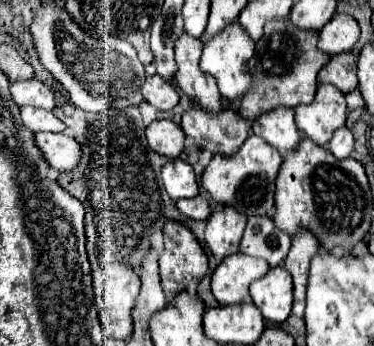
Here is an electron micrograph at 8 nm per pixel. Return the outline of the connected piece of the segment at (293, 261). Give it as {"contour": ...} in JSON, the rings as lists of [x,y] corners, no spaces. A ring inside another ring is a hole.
{"contour":[[[299,228],[293,234],[291,250],[285,258],[285,268],[293,276],[293,314],[303,318],[305,308],[305,288],[307,288],[307,272],[311,264],[311,256],[319,250],[319,242],[311,234],[309,228]]]}

